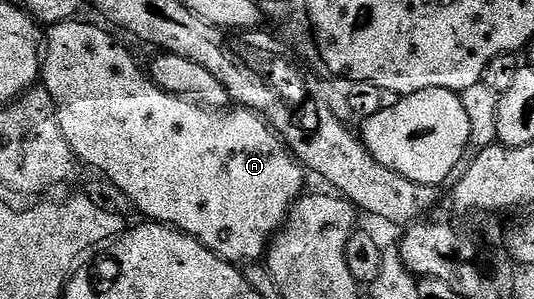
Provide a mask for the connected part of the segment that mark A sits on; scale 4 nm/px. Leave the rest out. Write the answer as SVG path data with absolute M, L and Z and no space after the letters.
M78 22L56 23L45 32L44 58L40 76L41 86L45 87L54 102L54 112L58 114L58 124L62 135L68 141L77 162L87 163L88 166L95 167L100 174L107 175L134 202L135 209L147 220L164 223L168 227L174 227L186 235L191 235L193 239L203 243L209 251L216 253L228 263L245 265L261 260L267 254L274 236L283 230L290 208L302 198L307 190L307 172L302 164L290 154L286 144L278 136L278 132L266 122L264 116L257 115L256 112L249 111L246 107L234 105L229 109L211 109L192 99L183 99L181 95L170 95L162 87L157 87L143 68L142 71L138 68L138 63L130 56L129 49L121 47L105 31L107 30L105 26L102 28L94 23Z

